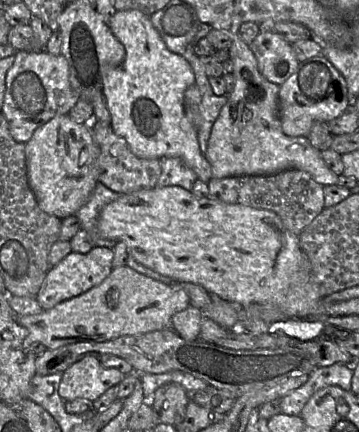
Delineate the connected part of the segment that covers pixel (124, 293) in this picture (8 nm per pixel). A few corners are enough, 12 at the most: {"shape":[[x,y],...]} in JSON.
{"shape":[[128,266],[39,314],[24,347],[54,350],[170,326],[187,292]]}

